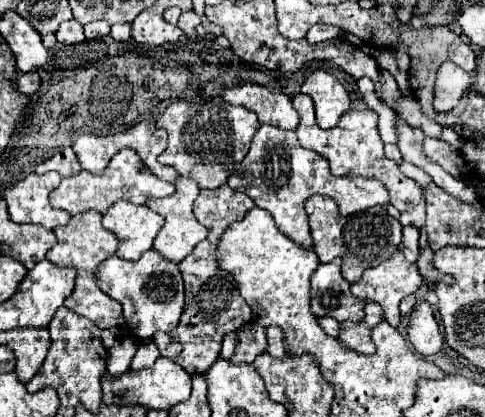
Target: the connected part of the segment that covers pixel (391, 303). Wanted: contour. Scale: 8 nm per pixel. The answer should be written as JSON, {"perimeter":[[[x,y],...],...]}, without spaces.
{"perimeter":[[[396,250],[390,260],[382,262],[382,264],[376,266],[376,268],[370,268],[368,272],[364,272],[362,280],[360,280],[358,284],[352,284],[350,292],[352,292],[352,296],[354,296],[356,300],[360,300],[360,302],[376,302],[376,304],[380,304],[382,310],[384,310],[384,320],[386,320],[390,326],[398,328],[398,324],[400,324],[398,304],[400,304],[400,300],[402,300],[404,296],[414,294],[414,292],[420,288],[420,284],[422,284],[422,276],[420,276],[416,264],[408,264],[408,262],[404,260],[402,250]]]}

